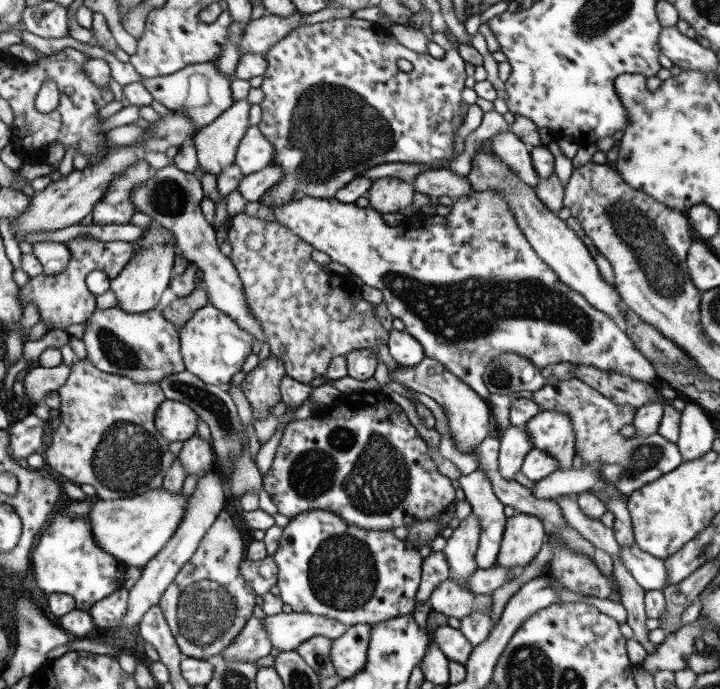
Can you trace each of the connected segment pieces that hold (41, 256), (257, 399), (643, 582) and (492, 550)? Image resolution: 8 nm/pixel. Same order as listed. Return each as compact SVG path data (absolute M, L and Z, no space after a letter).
M39 241L31 243L31 252L42 267L42 274L54 276L62 272L71 259L71 252L65 243L57 241Z
M270 354L249 372L239 376L241 392L251 406L253 420L265 420L271 406L279 402L279 381L283 375L283 360Z
M618 545L619 562L643 590L662 590L667 586L664 560L655 558L635 546Z
M475 470L457 479L463 491L464 500L470 505L471 513L477 516L480 536L475 552L477 569L491 568L496 565L496 556L505 529L503 504L491 491L490 483L483 472Z

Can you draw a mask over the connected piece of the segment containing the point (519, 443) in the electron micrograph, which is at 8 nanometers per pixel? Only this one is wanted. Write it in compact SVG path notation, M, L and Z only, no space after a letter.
M509 425L498 437L498 472L504 480L513 477L523 463L523 456L531 450L529 433L523 427Z

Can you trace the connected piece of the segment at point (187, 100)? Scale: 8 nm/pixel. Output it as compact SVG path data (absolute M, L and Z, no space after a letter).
M212 62L191 64L173 72L173 74L140 78L139 81L152 96L152 100L156 100L168 110L185 114L197 130L208 126L213 120L216 120L216 116L225 112L234 103L229 88L236 81L231 75L222 74Z

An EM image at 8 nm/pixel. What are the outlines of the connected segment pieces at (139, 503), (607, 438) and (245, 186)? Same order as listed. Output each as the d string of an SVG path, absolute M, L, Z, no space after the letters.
M161 486L159 488L152 488L147 490L139 496L133 496L129 499L116 500L97 500L94 506L87 514L89 523L91 523L91 533L93 534L96 546L101 548L104 552L117 557L126 565L131 567L142 567L158 554L165 544L168 544L173 532L180 526L184 513L186 512L186 505L188 504L188 497L183 492L172 494Z
M577 378L563 382L547 379L539 390L528 394L528 397L535 402L539 410L549 409L569 415L571 427L575 431L573 452L580 456L583 465L596 464L600 472L599 484L613 484L623 495L629 496L643 484L659 479L682 464L676 443L665 440L658 433L645 438L621 436L619 430L632 423L635 408L615 406L611 400L601 396L598 390Z
M267 165L243 176L241 182L237 184L237 191L246 202L257 201L267 188L271 188L279 180L283 180L283 169L277 165Z

